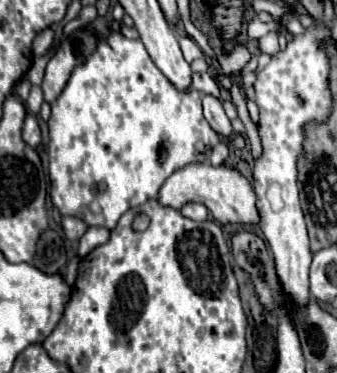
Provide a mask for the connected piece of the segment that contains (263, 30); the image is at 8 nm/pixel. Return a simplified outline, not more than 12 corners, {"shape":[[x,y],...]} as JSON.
{"shape":[[253,18],[247,26],[249,38],[261,38],[279,28],[277,22]]}

